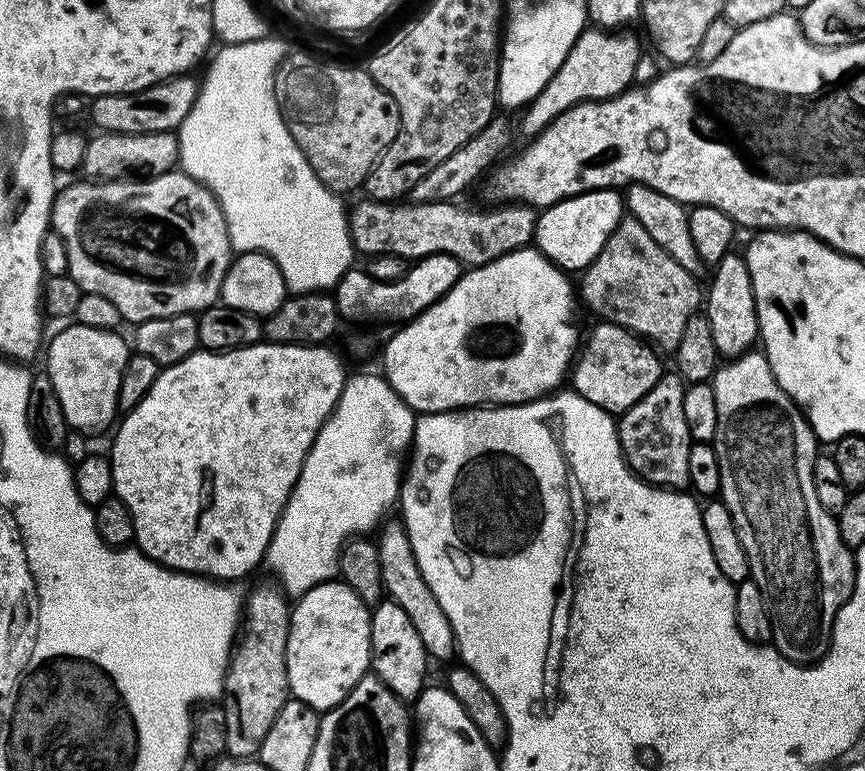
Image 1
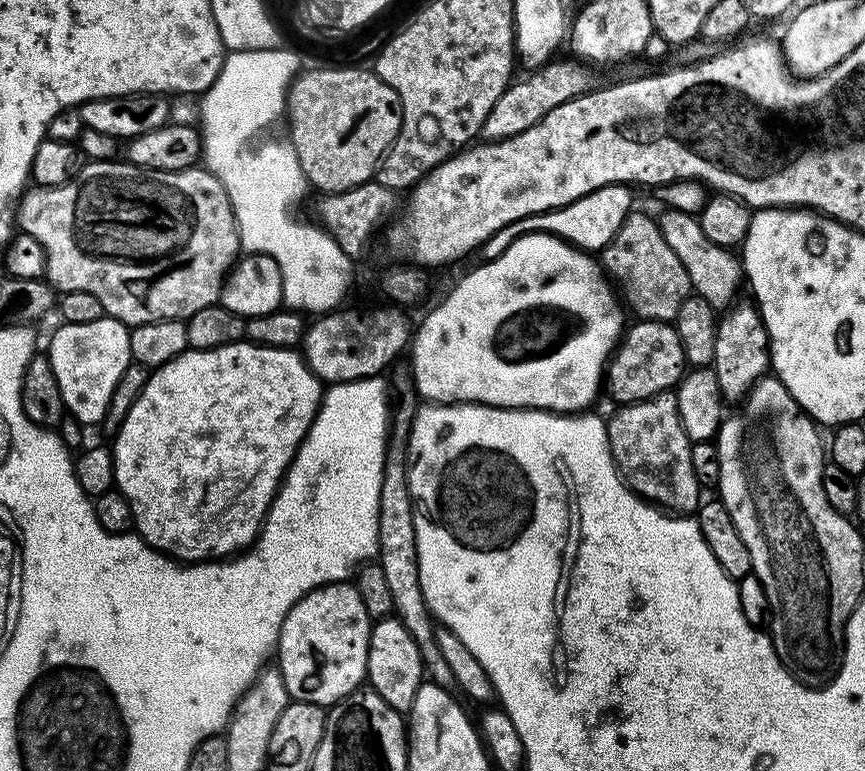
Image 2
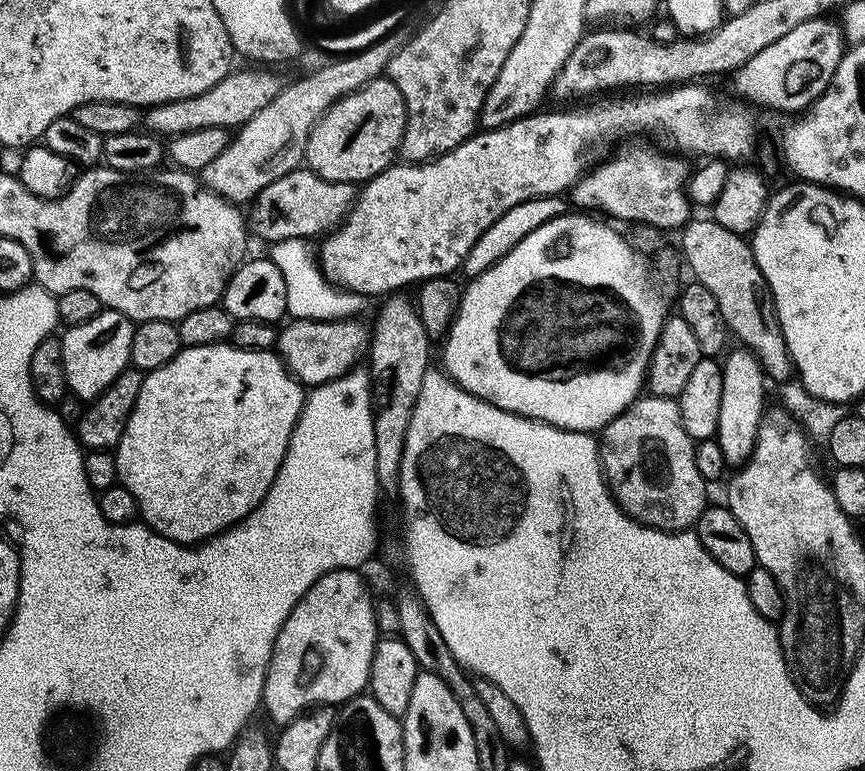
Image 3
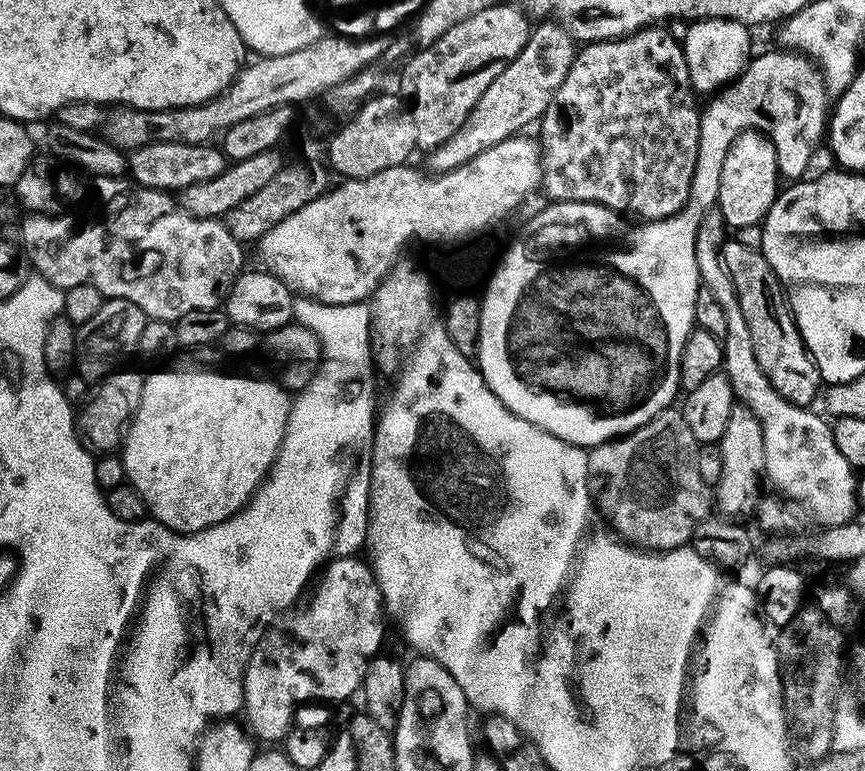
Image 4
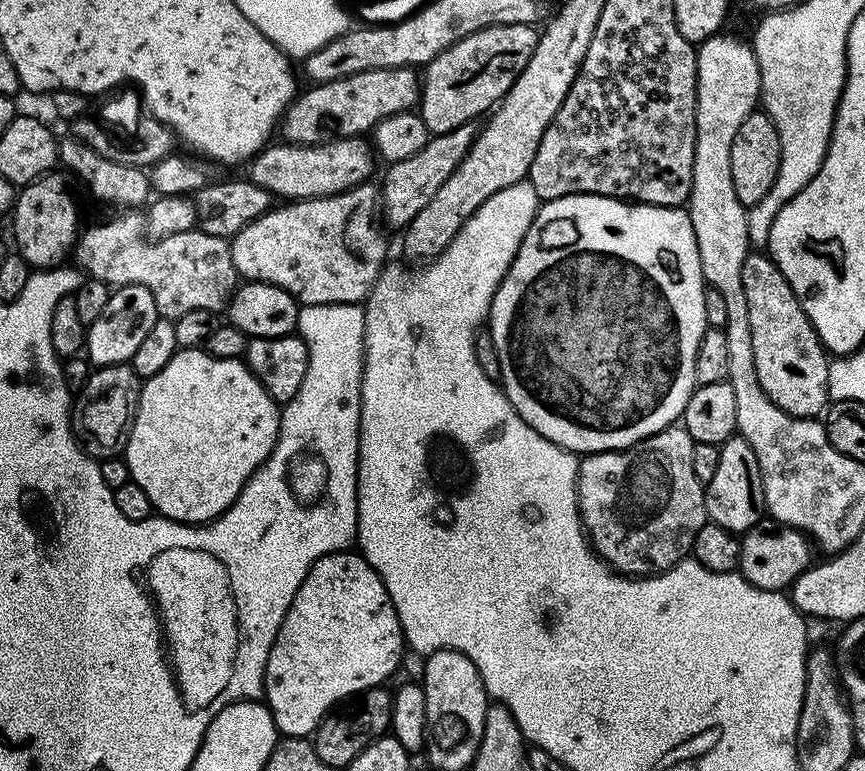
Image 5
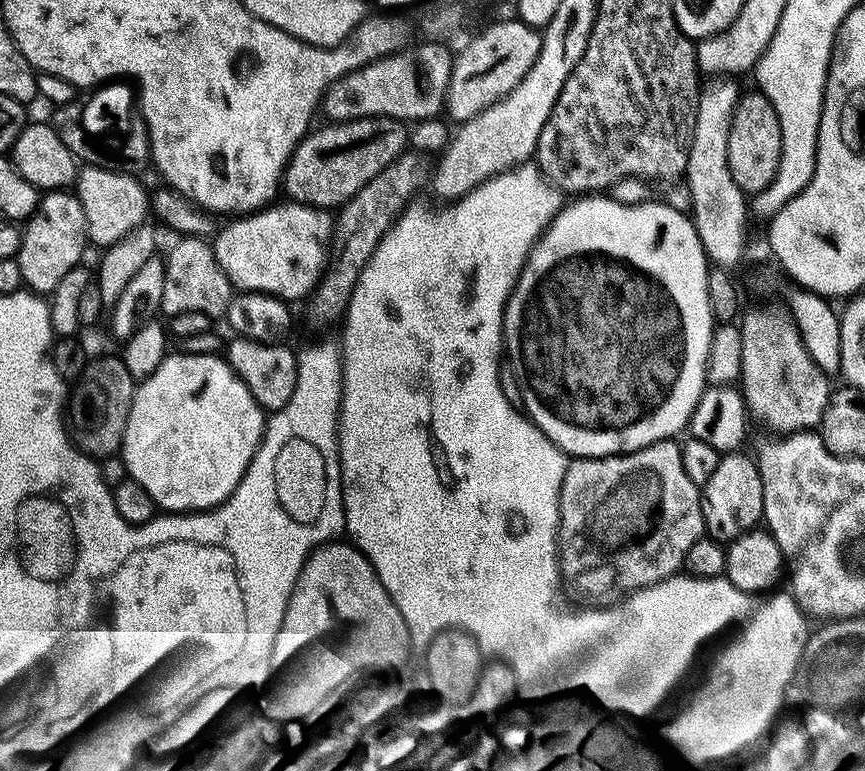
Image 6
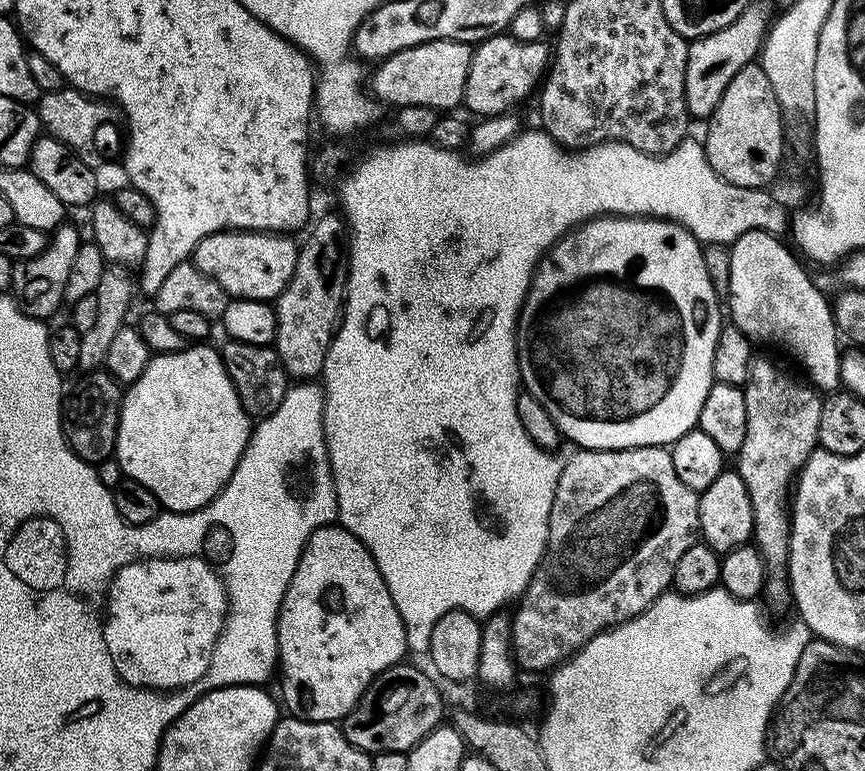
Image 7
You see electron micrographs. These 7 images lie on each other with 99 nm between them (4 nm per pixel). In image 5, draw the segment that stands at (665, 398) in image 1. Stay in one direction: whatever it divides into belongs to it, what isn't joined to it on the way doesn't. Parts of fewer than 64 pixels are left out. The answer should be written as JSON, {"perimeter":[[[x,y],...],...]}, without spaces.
{"perimeter":[[[673,426],[663,428],[661,432],[655,432],[652,436],[647,436],[644,440],[639,440],[628,448],[620,449],[619,452],[594,452],[585,455],[579,461],[576,478],[576,505],[580,508],[580,521],[584,523],[584,531],[589,544],[592,545],[593,553],[599,556],[605,564],[615,569],[617,573],[633,578],[655,576],[667,572],[669,568],[681,563],[691,553],[694,534],[698,534],[698,530],[702,530],[702,526],[708,520],[706,506],[704,505],[704,485],[700,483],[698,474],[694,474],[695,445],[696,441],[683,426]]]}

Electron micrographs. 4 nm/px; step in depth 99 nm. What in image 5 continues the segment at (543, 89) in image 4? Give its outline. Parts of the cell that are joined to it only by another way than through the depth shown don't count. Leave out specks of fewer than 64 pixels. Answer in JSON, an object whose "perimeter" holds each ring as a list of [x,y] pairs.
{"perimeter":[[[469,122],[449,132],[433,135],[426,142],[426,146],[418,150],[418,154],[399,160],[387,169],[389,172],[384,176],[384,188],[382,184],[382,216],[383,219],[384,216],[388,219],[390,227],[397,230],[407,228],[408,223],[418,214],[418,210],[422,210],[422,206],[426,206],[426,202],[430,202],[430,198],[438,194],[442,182],[446,182],[446,178],[454,174],[462,158],[466,158],[470,146],[476,140],[477,131],[477,125]]]}

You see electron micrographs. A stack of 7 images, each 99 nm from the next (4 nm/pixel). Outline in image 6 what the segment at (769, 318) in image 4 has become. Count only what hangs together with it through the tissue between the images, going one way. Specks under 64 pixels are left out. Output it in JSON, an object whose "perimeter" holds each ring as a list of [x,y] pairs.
{"perimeter":[[[753,331],[746,346],[746,370],[742,383],[746,394],[749,423],[755,429],[768,428],[770,435],[787,438],[802,432],[815,433],[820,428],[826,410],[830,381],[795,339],[787,340],[780,332]]]}

